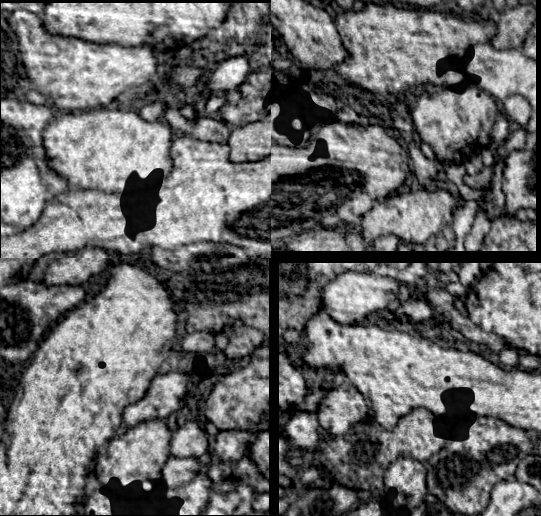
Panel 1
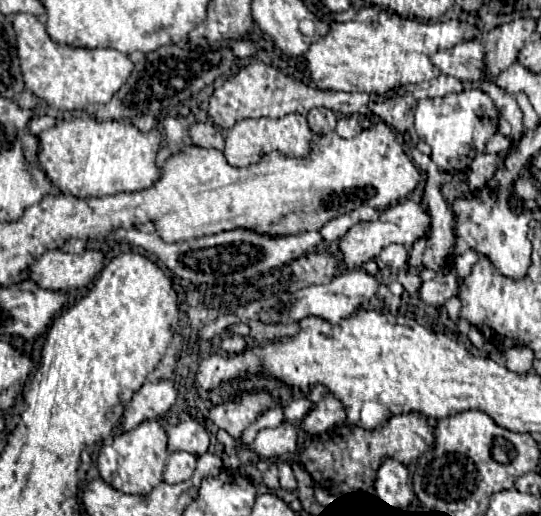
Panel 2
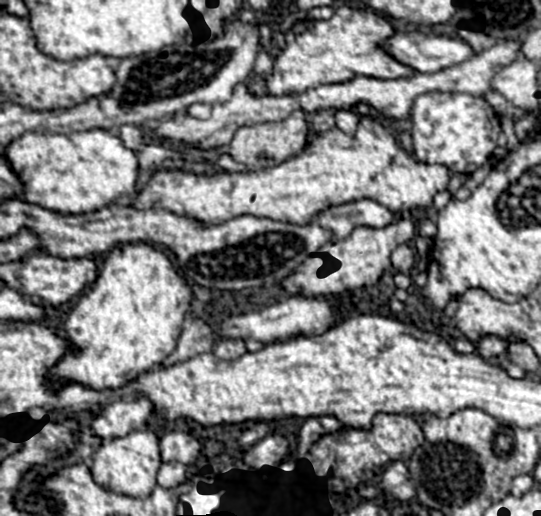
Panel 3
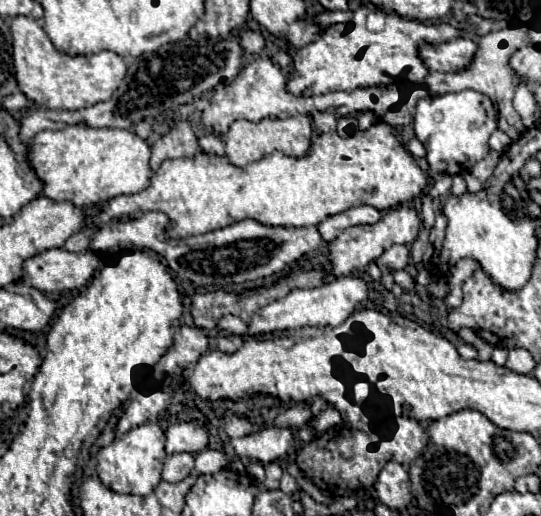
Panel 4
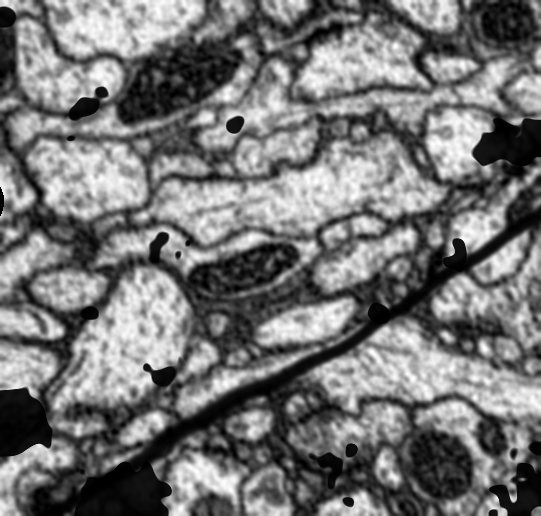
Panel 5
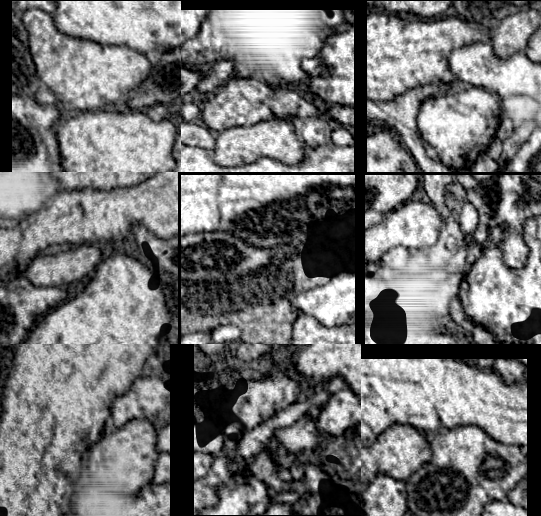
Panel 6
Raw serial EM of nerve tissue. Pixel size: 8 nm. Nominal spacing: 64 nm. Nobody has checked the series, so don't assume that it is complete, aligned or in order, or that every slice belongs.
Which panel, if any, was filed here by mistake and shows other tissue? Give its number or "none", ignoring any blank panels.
none

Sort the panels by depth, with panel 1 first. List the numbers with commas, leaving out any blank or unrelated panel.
1, 6, 2, 4, 5, 3

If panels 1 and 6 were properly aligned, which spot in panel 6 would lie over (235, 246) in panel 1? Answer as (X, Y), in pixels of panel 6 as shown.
(227, 243)

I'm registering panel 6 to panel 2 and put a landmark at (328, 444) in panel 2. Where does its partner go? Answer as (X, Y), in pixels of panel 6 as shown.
(345, 445)

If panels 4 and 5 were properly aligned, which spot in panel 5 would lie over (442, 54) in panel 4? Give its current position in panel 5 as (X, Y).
(452, 70)

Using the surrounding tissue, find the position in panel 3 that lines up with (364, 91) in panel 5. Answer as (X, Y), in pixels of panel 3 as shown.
(343, 84)

